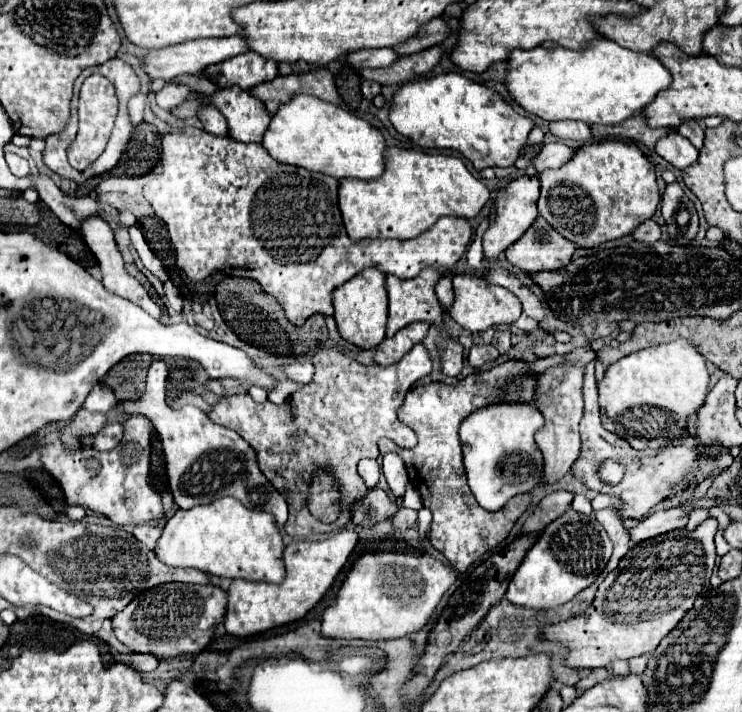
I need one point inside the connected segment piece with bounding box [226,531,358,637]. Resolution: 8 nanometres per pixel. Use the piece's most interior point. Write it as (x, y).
(253, 608)

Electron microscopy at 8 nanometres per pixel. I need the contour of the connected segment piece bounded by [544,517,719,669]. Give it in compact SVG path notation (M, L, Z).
M708 517L694 531L676 529L634 545L602 581L586 613L544 627L548 639L570 647L566 665L574 669L596 669L606 667L614 659L632 659L652 653L680 623L686 611L692 609L696 597L710 589L710 575L716 559L714 535L718 528L718 521Z

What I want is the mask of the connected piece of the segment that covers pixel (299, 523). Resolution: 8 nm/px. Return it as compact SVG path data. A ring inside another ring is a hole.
M418 343L416 347L412 347L398 363L388 365L388 367L378 367L378 365L362 365L354 359L350 359L348 355L336 351L336 349L320 349L314 359L312 359L314 367L316 367L316 375L314 381L292 393L282 407L272 405L270 401L266 401L264 405L254 403L246 393L244 395L230 395L230 397L222 397L212 411L208 413L214 423L224 425L232 431L236 431L244 441L248 441L256 455L258 455L258 465L262 469L262 473L268 477L268 481L284 495L284 491L290 491L290 517L284 525L286 533L292 537L308 537L308 535L320 535L320 533L334 533L338 529L342 529L348 519L350 519L350 503L356 497L362 497L366 493L366 483L362 481L362 477L356 471L356 465L362 457L378 457L378 439L388 437L392 441L396 441L400 447L414 447L416 445L416 433L406 427L404 423L398 421L398 409L406 397L406 393L410 391L410 387L426 377L432 371L432 359L430 359L430 351ZM316 471L332 471L334 473L334 483L338 487L340 493L340 517L334 523L320 523L318 519L314 519L306 507L306 497L308 497L308 487L312 483L312 477Z

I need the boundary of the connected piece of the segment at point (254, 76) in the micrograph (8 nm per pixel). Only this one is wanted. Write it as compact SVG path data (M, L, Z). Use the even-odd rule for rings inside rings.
M248 51L248 55L236 55L236 59L208 65L202 75L220 89L238 85L240 89L250 91L264 81L272 81L278 75L278 63L272 59L264 59L254 51Z

